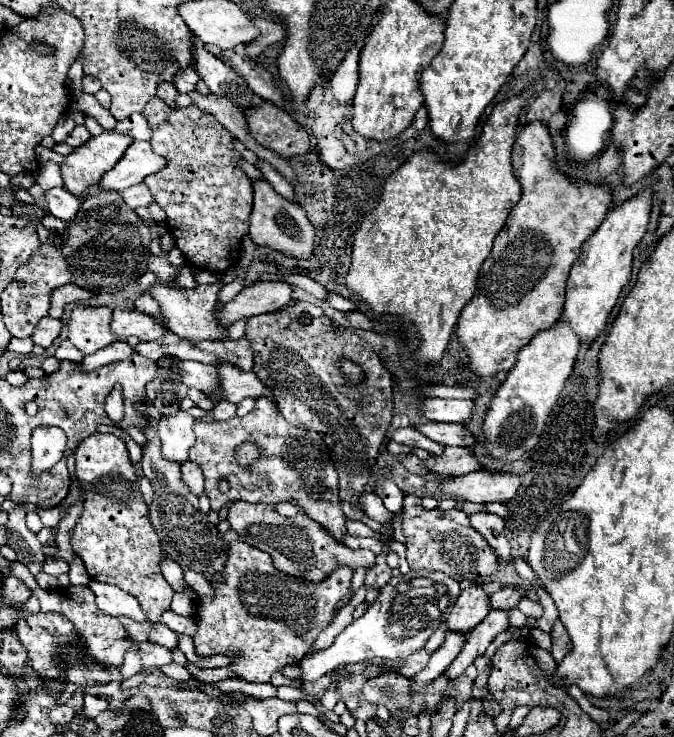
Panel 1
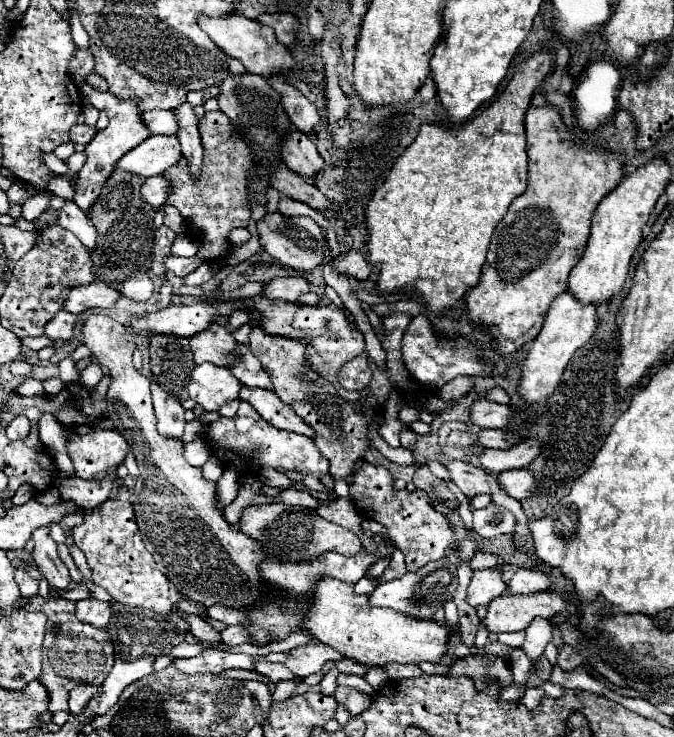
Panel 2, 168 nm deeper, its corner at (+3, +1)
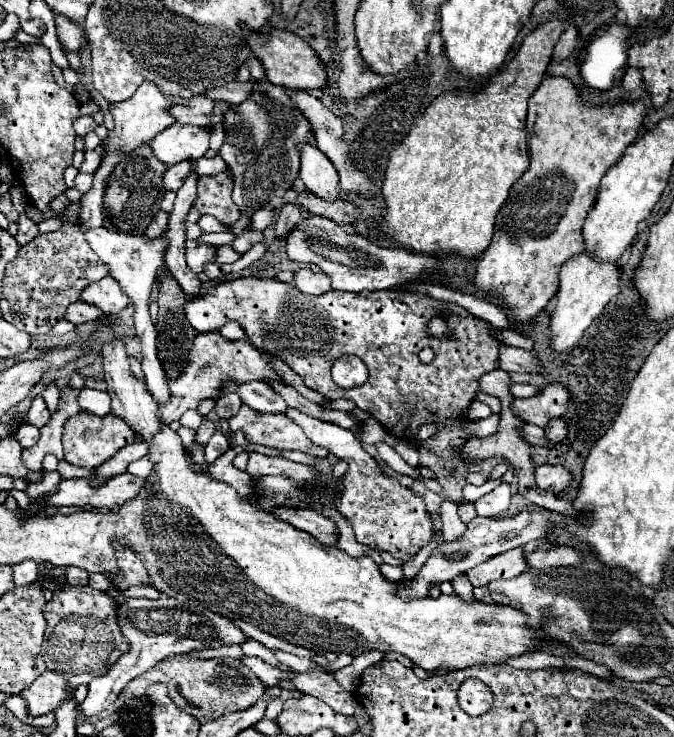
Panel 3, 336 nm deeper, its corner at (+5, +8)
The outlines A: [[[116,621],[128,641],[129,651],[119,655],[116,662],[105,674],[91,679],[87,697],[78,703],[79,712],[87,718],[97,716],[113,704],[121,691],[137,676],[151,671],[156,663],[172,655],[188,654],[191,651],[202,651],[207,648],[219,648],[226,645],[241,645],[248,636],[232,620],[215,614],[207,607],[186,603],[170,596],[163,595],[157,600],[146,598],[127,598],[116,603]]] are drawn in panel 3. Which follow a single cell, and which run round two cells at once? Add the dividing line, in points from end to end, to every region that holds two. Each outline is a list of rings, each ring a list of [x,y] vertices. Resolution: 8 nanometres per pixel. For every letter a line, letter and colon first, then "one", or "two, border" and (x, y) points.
A: one

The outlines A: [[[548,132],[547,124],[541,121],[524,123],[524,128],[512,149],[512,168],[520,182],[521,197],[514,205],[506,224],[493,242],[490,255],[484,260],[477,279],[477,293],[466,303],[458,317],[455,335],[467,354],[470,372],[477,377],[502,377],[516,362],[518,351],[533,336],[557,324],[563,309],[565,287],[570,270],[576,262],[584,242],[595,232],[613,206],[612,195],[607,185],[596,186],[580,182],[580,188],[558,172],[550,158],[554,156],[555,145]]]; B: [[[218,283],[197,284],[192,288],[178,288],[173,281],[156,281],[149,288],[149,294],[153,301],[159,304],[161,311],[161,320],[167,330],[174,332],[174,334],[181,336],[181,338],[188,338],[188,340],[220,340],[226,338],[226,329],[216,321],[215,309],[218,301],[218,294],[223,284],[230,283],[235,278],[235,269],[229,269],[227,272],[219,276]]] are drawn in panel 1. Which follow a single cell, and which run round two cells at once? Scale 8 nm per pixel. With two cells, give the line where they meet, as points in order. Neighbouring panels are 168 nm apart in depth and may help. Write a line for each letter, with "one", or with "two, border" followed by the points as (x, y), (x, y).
A: one
B: one

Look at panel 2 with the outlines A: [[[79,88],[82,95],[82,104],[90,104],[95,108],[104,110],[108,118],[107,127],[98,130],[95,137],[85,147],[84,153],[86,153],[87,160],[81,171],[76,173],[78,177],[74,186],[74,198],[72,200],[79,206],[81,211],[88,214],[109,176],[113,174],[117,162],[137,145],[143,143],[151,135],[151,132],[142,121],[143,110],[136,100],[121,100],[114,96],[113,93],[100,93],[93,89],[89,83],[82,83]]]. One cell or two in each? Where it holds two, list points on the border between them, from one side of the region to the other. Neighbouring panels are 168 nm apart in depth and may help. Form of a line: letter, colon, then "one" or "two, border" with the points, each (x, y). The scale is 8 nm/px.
A: one

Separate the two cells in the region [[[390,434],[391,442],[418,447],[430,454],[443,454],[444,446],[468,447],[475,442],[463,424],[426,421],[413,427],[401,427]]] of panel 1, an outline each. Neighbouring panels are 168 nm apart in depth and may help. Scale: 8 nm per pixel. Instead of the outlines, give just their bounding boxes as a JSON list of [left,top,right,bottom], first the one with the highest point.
[[413,421,476,447],[390,427,444,454]]

